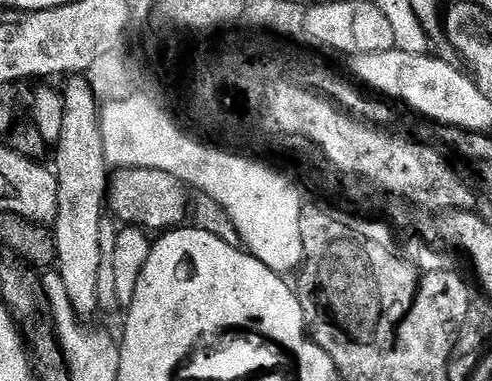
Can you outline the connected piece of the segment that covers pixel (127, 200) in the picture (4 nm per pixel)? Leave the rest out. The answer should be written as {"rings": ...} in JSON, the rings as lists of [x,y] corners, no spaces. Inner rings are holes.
{"rings":[[[119,168],[111,175],[108,185],[108,212],[115,216],[113,219],[119,225],[141,228],[150,234],[161,234],[185,225],[191,208],[192,196],[187,185],[164,170]]]}

